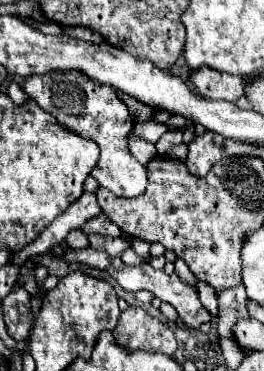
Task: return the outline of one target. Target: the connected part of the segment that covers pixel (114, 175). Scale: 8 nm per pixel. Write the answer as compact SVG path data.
M70 70L44 74L44 78L26 78L22 90L44 112L50 112L62 126L98 144L100 158L96 168L92 170L92 176L100 186L119 197L131 198L142 194L142 190L146 188L146 168L128 150L128 136L132 132L134 120L112 86L92 82L92 78L84 78L84 74L76 74L76 70Z

